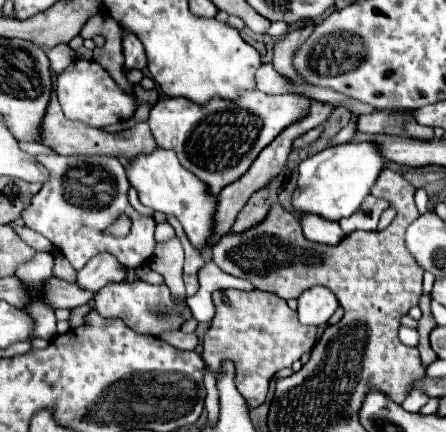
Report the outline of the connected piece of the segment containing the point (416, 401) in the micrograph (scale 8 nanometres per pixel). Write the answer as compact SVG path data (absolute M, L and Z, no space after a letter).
M411 390L409 392L409 396L405 398L405 402L403 402L403 408L407 410L407 412L419 412L425 404L427 404L427 396L421 392L421 390Z

